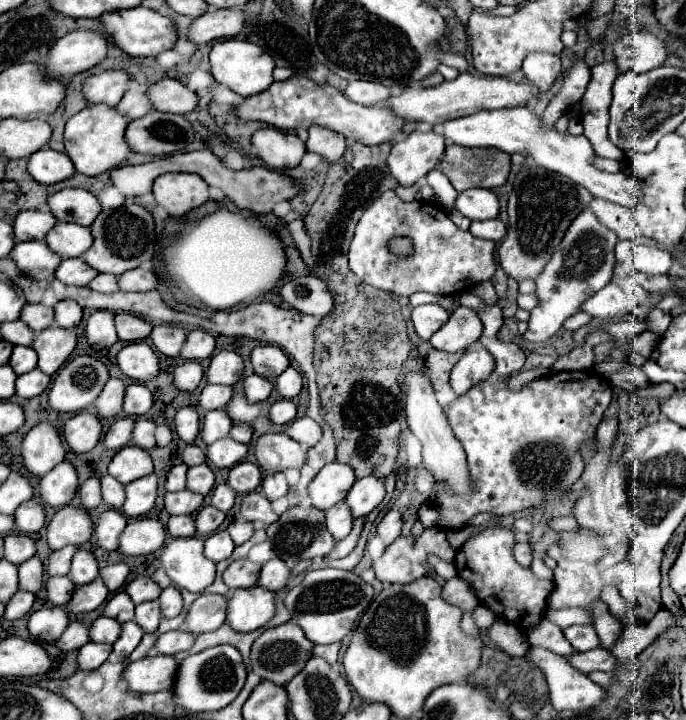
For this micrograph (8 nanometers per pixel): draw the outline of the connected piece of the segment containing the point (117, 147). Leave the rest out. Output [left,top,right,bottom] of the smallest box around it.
[64,105,132,175]

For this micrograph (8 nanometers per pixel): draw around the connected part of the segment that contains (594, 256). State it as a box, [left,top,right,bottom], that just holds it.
[524,209,618,341]

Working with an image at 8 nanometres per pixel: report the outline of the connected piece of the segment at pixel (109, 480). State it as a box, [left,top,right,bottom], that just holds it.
[100,475,124,509]

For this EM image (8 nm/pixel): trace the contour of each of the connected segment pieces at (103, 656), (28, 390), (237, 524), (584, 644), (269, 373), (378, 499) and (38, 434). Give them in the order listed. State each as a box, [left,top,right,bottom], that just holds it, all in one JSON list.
[[78,641,112,671],[16,369,50,399],[228,521,254,545],[564,625,600,651],[252,345,288,379],[346,477,386,517],[22,421,64,475]]

